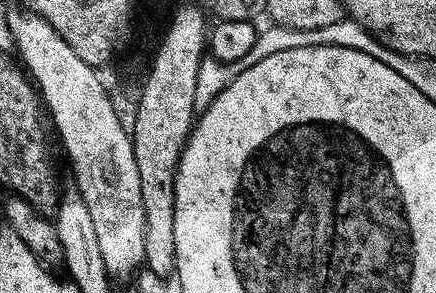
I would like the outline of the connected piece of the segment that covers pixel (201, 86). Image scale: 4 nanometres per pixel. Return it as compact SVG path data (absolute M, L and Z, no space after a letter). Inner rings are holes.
M345 18L341 22L333 22L333 26L321 26L317 30L293 30L289 26L271 24L267 29L260 31L255 37L253 46L249 54L236 60L219 60L210 54L204 55L201 66L197 70L197 94L195 95L196 113L202 114L208 106L239 77L249 66L257 66L261 58L269 58L269 54L281 54L281 50L293 50L294 48L304 48L305 46L341 46L342 48L352 48L368 52L371 56L379 56L381 44L372 33L358 24L356 20Z

